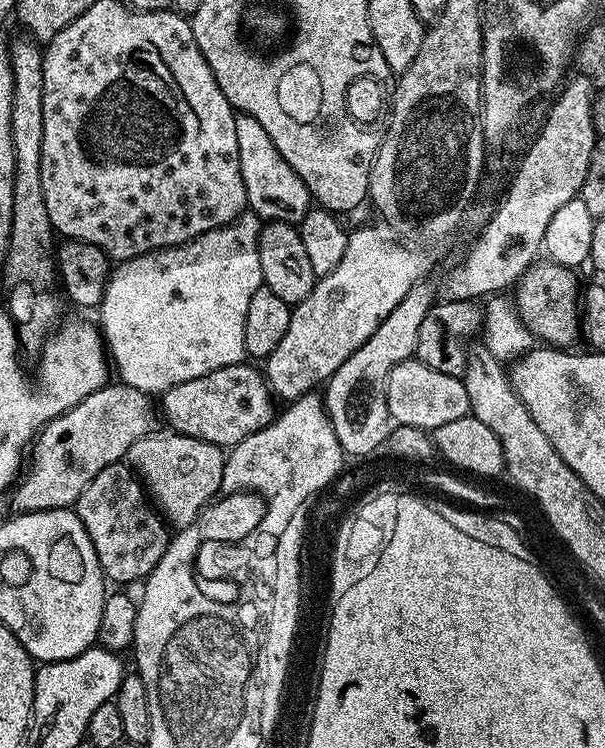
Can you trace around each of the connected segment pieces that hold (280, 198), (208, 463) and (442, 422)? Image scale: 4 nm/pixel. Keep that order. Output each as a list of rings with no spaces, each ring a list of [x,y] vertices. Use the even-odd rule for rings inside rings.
[[[247,114],[237,115],[236,133],[238,134],[238,162],[242,182],[246,186],[248,208],[260,217],[261,221],[271,222],[277,220],[283,224],[299,225],[300,219],[308,213],[310,197],[308,188],[298,178],[298,174],[278,154],[278,146],[270,142],[270,134],[262,130],[262,125]]]
[[[153,430],[148,435],[138,438],[138,442],[134,442],[134,446],[130,446],[126,460],[132,471],[142,481],[147,495],[158,509],[160,516],[173,529],[179,530],[194,523],[200,511],[216,499],[218,486],[222,486],[222,470],[226,456],[217,444],[211,444],[193,436],[184,436],[180,432],[160,431]]]
[[[415,358],[390,370],[390,378],[386,382],[386,398],[389,417],[395,423],[397,420],[405,429],[418,427],[431,430],[446,426],[446,422],[454,422],[454,418],[462,418],[470,412],[466,386],[461,377],[430,370],[430,366]]]

